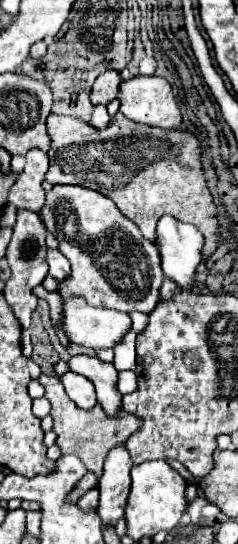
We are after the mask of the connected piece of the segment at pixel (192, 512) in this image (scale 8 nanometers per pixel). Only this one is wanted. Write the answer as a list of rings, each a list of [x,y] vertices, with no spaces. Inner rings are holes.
[[[196,499],[190,507],[188,507],[188,515],[192,517],[192,525],[198,527],[200,519],[202,519],[202,507],[206,505],[206,499]]]

